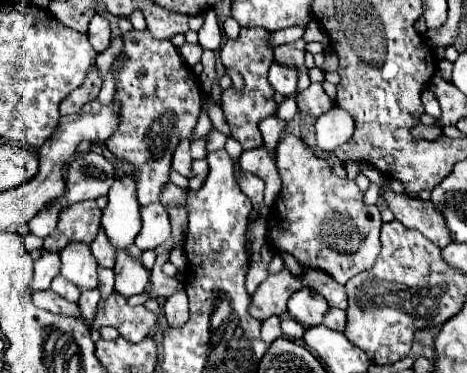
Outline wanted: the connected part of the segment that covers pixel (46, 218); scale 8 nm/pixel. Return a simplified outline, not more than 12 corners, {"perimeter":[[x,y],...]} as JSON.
{"perimeter":[[57,208],[39,210],[29,220],[31,234],[49,236],[57,226]]}

